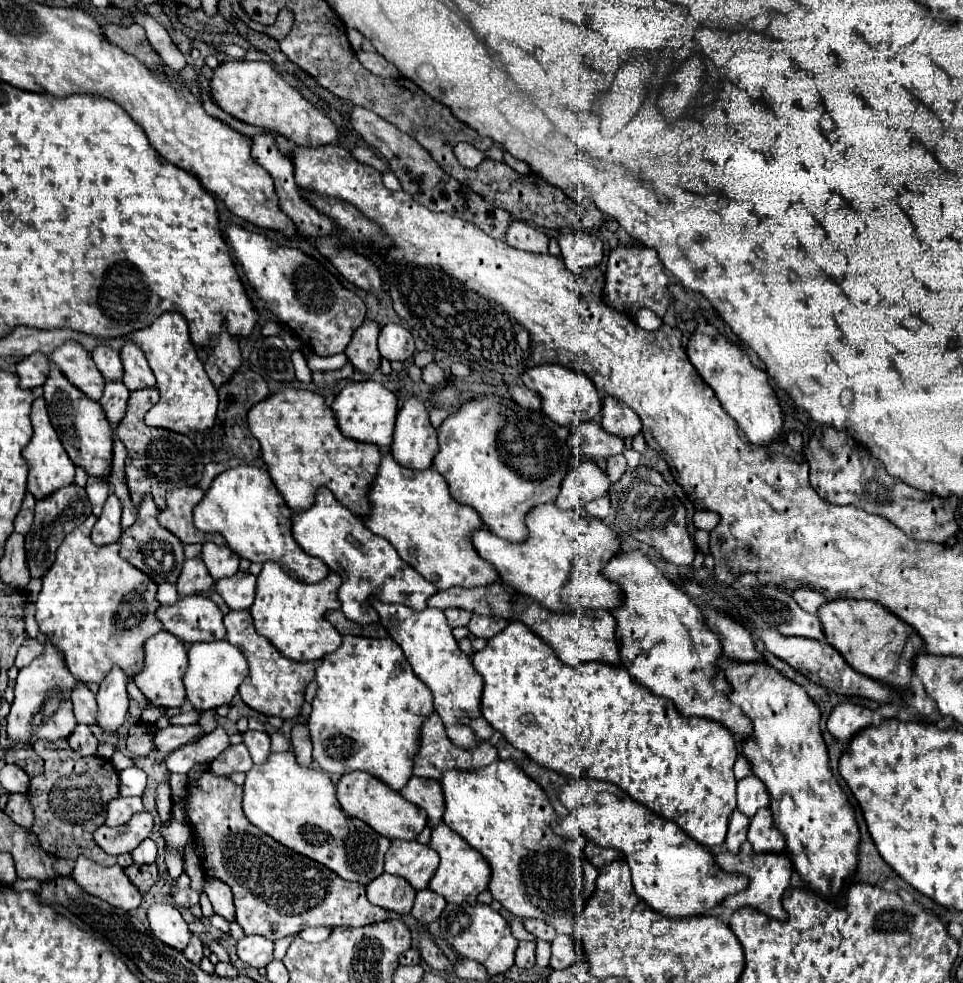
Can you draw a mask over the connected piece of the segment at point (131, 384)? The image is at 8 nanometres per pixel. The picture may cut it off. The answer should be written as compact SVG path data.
M131 339L125 341L121 349L121 361L123 361L123 383L127 385L129 391L141 389L141 387L155 387L155 375L151 367L147 367L147 359L137 343Z

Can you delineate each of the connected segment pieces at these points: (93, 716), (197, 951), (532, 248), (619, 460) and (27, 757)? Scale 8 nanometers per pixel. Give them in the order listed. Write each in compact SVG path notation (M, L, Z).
M77 683L71 699L77 721L85 725L97 725L97 701L85 683Z
M191 935L191 945L187 945L185 949L185 955L193 961L193 963L199 963L201 957L203 957L203 943L201 943L201 937L199 935Z
M523 221L509 223L505 231L505 241L511 247L529 251L529 253L547 253L547 247L549 247L549 237L541 229L527 225Z
M621 453L613 455L613 457L607 457L605 471L607 471L607 477L609 477L611 483L617 483L621 479L621 475L625 473L625 469L627 469L627 461L625 461L625 457Z
M21 743L19 747L15 745L15 747L7 749L5 751L5 761L19 765L27 775L43 773L43 759L37 757L37 753L29 745L25 745L25 743Z

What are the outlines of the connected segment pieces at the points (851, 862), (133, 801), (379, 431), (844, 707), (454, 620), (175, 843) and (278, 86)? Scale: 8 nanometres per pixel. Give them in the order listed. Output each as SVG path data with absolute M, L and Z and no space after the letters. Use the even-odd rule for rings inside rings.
M721 655L717 659L717 669L725 673L733 691L729 699L739 705L747 717L751 719L753 731L739 743L739 755L751 763L751 771L757 779L761 779L771 797L769 809L773 813L773 823L779 833L785 837L787 849L785 853L793 861L797 873L811 885L813 891L827 895L827 899L837 899L839 891L843 891L845 883L849 883L855 867L857 867L857 845L859 845L859 827L855 821L855 813L847 801L847 795L841 791L837 779L829 769L827 747L819 729L819 707L807 695L807 691L787 679L781 671L771 667L769 663L743 663L741 659L731 659Z
M117 797L109 803L107 807L107 825L115 827L115 825L123 825L127 823L135 813L139 813L143 809L143 801L141 797Z
M351 381L337 393L331 409L335 411L343 435L389 449L397 417L397 397L387 387L377 381Z
M839 703L833 707L829 719L827 719L827 729L835 739L849 741L857 731L867 727L871 723L873 711L869 707L857 705L857 703Z
M447 609L445 615L447 615L447 621L449 621L451 627L463 627L471 619L471 613L463 611L463 609Z
M171 819L171 823L161 829L161 835L165 837L165 843L167 843L169 847L181 849L181 851L183 851L183 847L185 847L185 843L191 841L191 831L189 831L189 827L187 827L185 823L175 821L175 819Z
M227 61L219 65L211 79L211 95L215 103L235 119L277 131L295 145L321 147L339 139L335 123L323 111L311 105L295 87L287 85L265 61Z

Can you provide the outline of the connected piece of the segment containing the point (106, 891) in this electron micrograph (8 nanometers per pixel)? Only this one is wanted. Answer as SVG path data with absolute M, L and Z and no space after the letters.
M79 855L71 877L87 893L91 893L123 911L137 909L141 903L139 889L127 879L127 875L123 873L123 867L119 867L119 865L101 867L95 861Z

